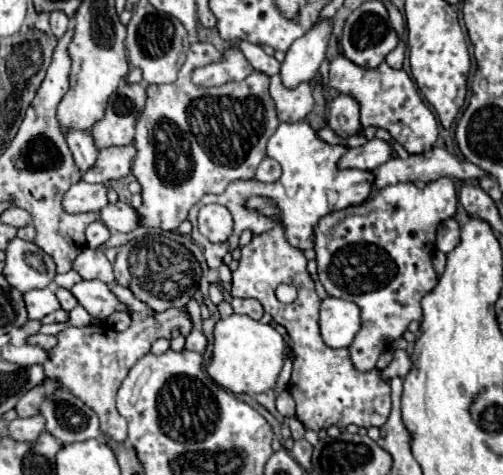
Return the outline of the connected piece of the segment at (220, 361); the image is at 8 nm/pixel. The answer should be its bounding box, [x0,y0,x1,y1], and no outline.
[208,315,284,393]

